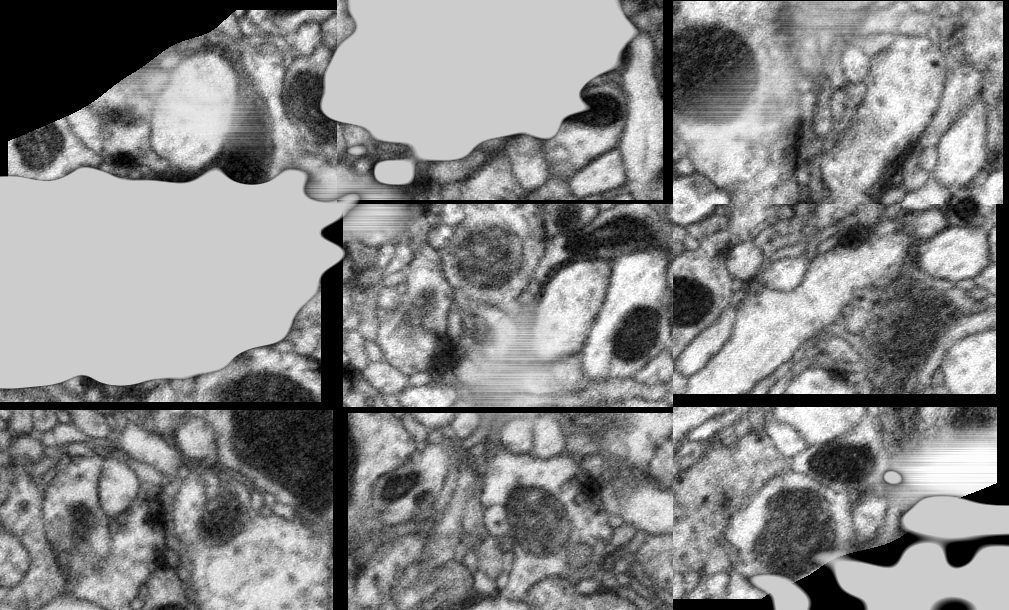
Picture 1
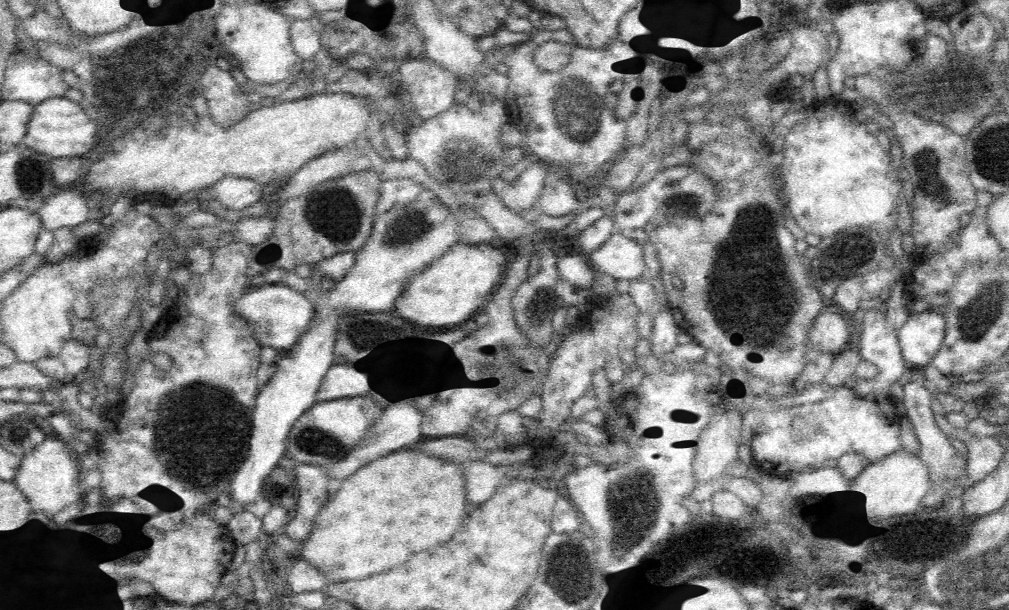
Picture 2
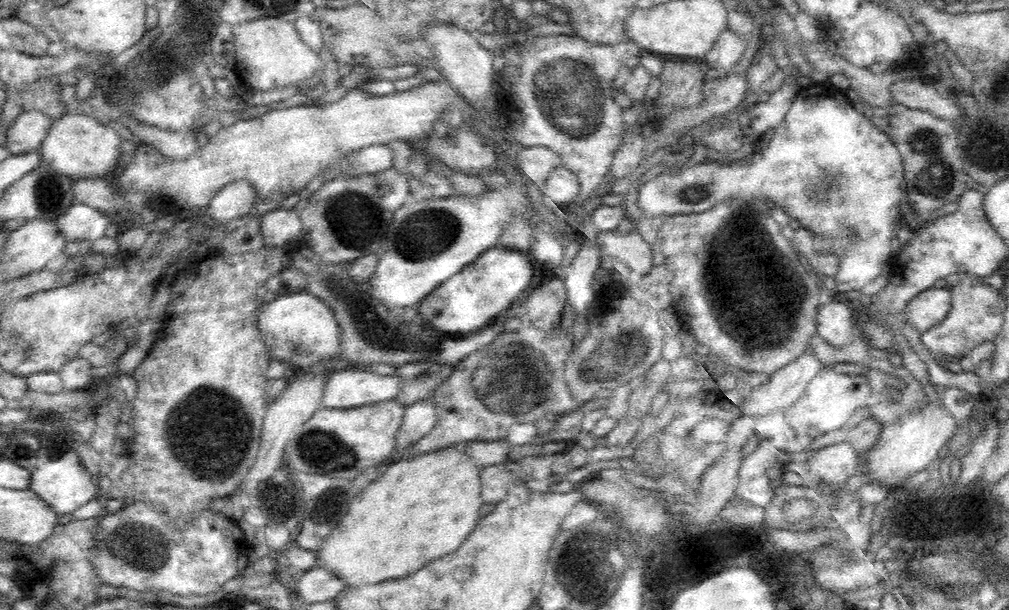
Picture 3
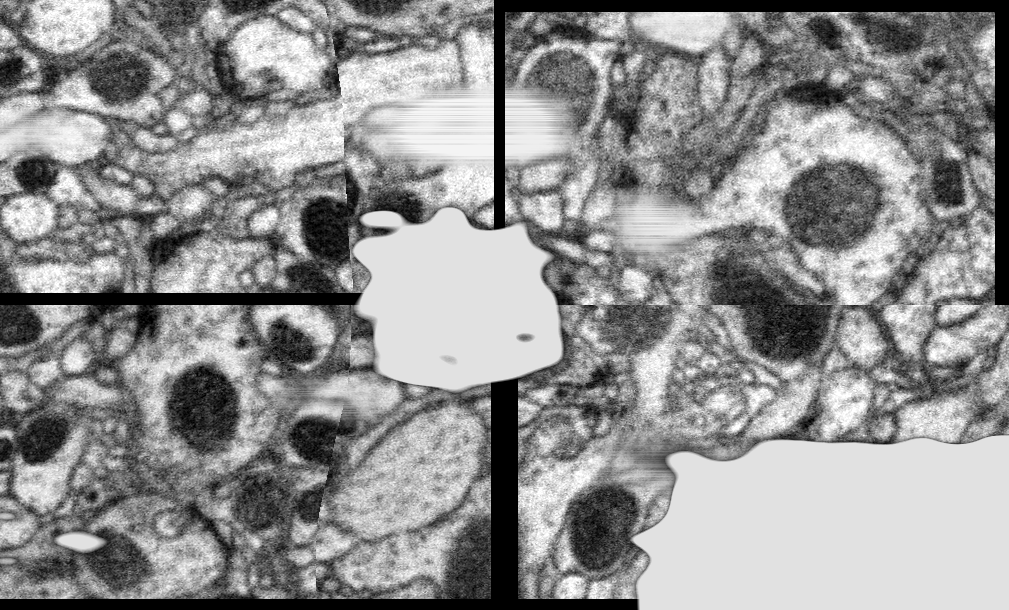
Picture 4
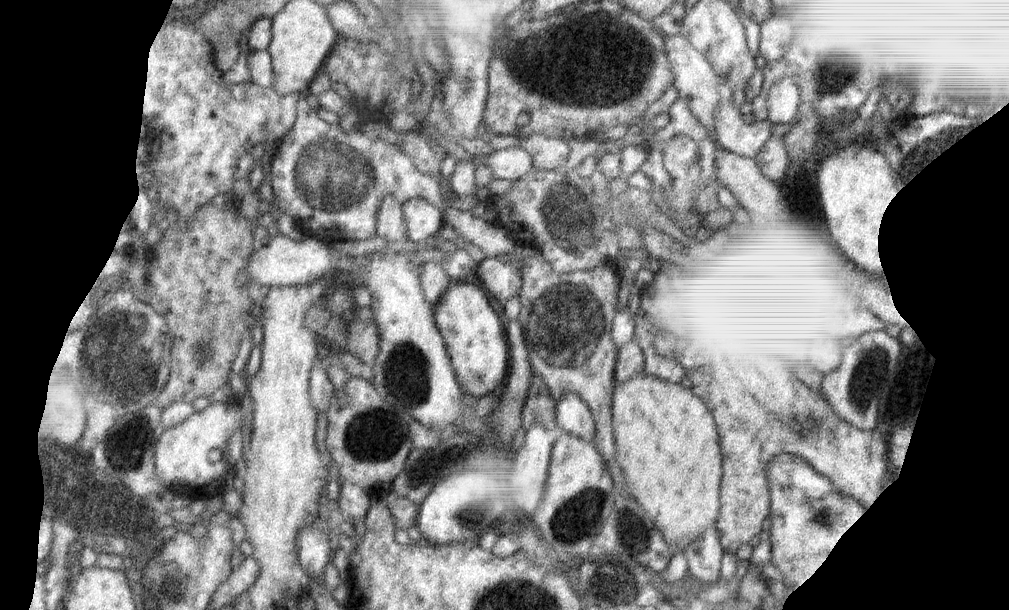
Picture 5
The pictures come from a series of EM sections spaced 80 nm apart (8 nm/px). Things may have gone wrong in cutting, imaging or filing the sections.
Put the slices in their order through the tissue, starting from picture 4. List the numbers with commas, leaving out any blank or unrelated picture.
4, 5, 3, 1, 2

